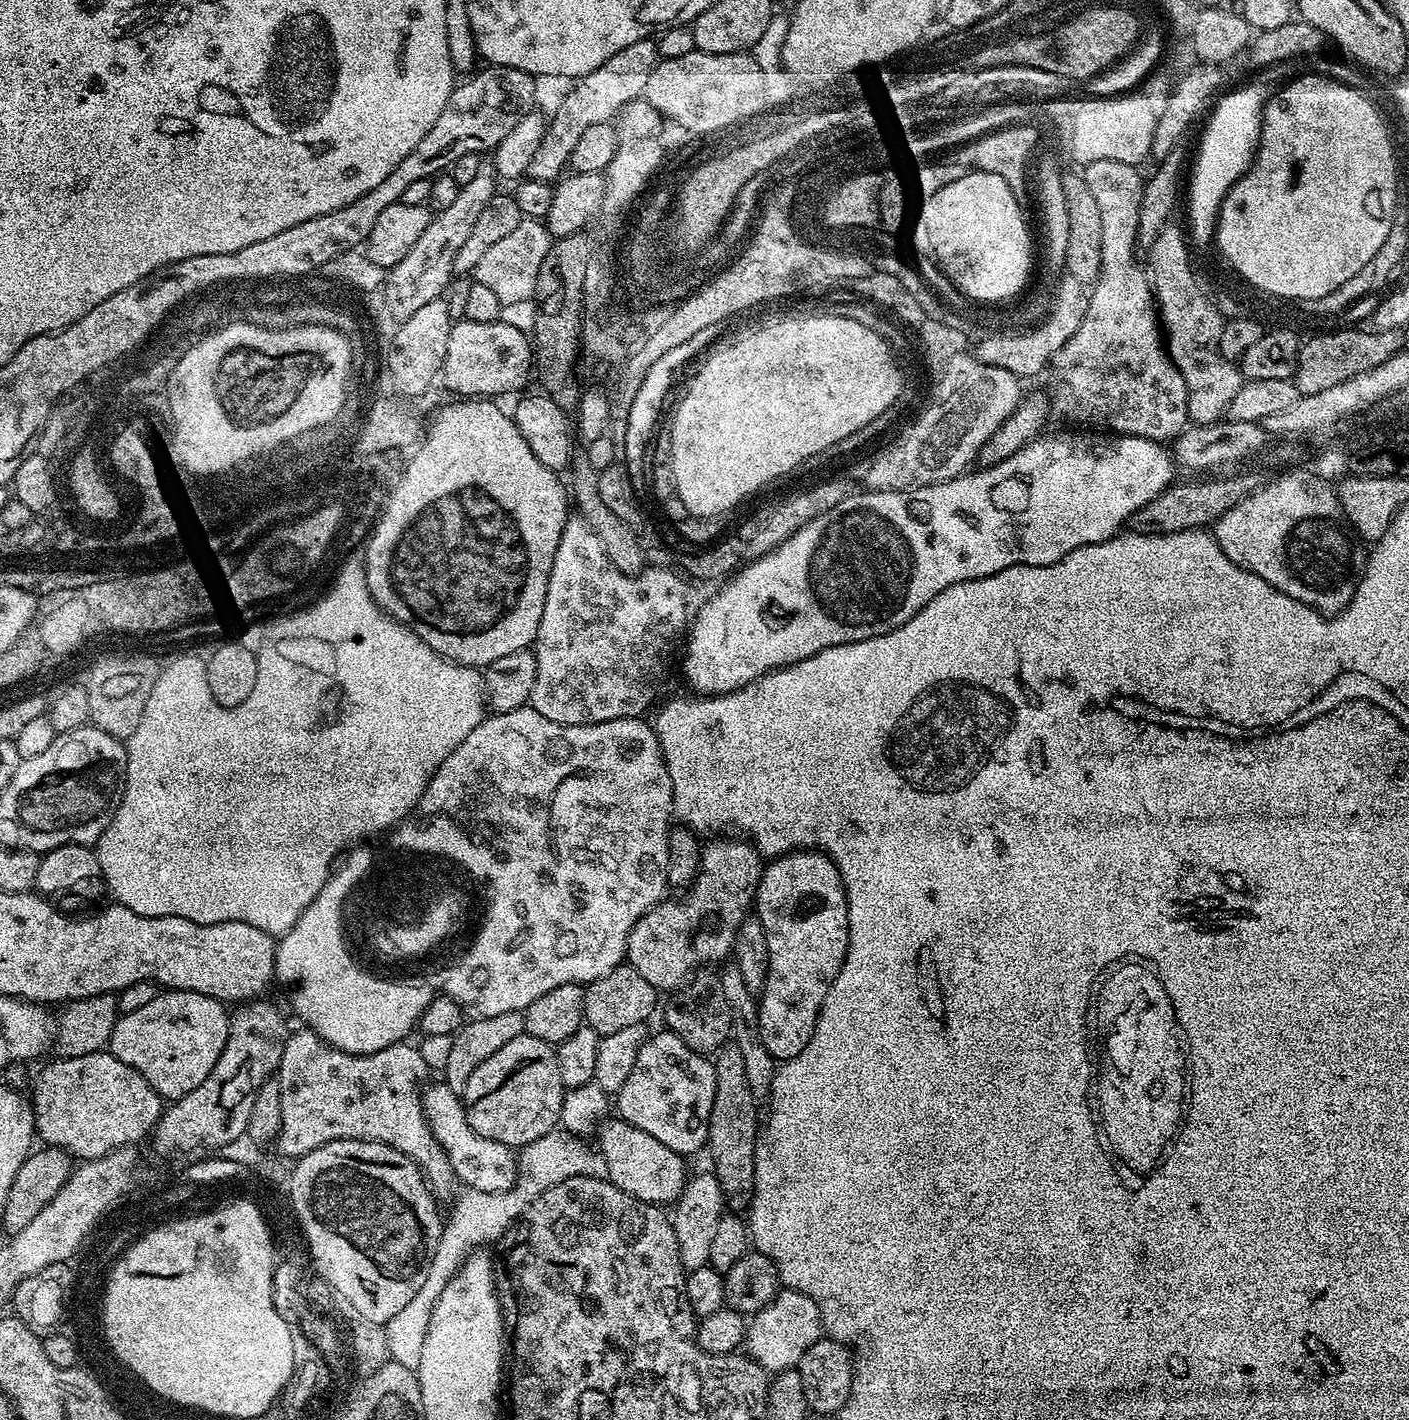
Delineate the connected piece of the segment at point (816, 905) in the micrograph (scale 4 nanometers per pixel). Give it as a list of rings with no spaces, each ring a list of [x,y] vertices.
[[[797,850],[788,852],[785,856],[775,857],[765,867],[760,879],[760,885],[756,891],[754,916],[755,919],[762,922],[762,930],[766,930],[766,946],[770,946],[768,977],[764,983],[764,989],[758,994],[758,1026],[760,1027],[762,1042],[766,1046],[766,1050],[770,1050],[773,1060],[783,1062],[802,1054],[802,1050],[806,1050],[806,1042],[810,1042],[810,1038],[815,1034],[816,1024],[825,1011],[830,986],[834,982],[834,978],[838,978],[846,958],[846,950],[848,949],[848,899],[846,898],[846,890],[844,889],[842,874],[838,870],[838,866],[820,850]]]

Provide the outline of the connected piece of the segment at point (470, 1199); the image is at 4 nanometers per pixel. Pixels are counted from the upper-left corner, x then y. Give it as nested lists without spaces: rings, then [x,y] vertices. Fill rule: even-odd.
[[[530,1142],[525,1148],[519,1149],[519,1179],[510,1190],[479,1192],[468,1188],[455,1197],[456,1209],[452,1212],[452,1218],[448,1218],[445,1223],[438,1250],[434,1250],[434,1262],[430,1262],[430,1274],[426,1274],[426,1282],[422,1282],[418,1294],[414,1294],[408,1305],[398,1310],[398,1314],[394,1314],[394,1318],[390,1318],[385,1327],[386,1342],[394,1364],[401,1364],[413,1370],[419,1366],[422,1362],[422,1346],[426,1342],[426,1330],[430,1330],[430,1314],[434,1314],[438,1298],[442,1298],[446,1284],[464,1265],[464,1259],[473,1255],[474,1250],[479,1249],[476,1248],[479,1244],[492,1244],[508,1227],[511,1229],[527,1212],[528,1205],[547,1190],[548,1187],[538,1184],[538,1180],[532,1180],[534,1176],[538,1176],[538,1170],[542,1170],[538,1168],[538,1158],[534,1156],[538,1156],[538,1142]]]

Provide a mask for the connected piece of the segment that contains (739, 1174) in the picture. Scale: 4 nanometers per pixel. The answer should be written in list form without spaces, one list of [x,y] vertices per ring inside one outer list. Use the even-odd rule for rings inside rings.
[[[729,1042],[715,1053],[716,1089],[714,1090],[714,1110],[710,1110],[708,1123],[707,1151],[712,1151],[711,1171],[716,1173],[722,1186],[724,1203],[733,1213],[740,1214],[752,1203],[754,1190],[754,1150],[758,1135],[756,1124],[757,1097],[750,1090],[746,1078],[746,1065],[742,1050],[735,1042]]]

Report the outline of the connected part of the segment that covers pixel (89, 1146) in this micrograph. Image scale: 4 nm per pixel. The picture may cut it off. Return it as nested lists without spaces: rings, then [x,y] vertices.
[[[107,1050],[95,1052],[94,1054],[56,1058],[53,1059],[53,1061],[53,1064],[48,1064],[41,1070],[40,1077],[37,1078],[36,1085],[32,1088],[32,1093],[30,1092],[32,1112],[36,1116],[36,1135],[47,1147],[60,1148],[63,1152],[68,1153],[69,1156],[80,1162],[85,1160],[97,1160],[106,1154],[116,1151],[118,1148],[139,1145],[139,1140],[142,1139],[144,1135],[145,1139],[145,1137],[155,1129],[156,1123],[160,1120],[162,1101],[160,1095],[154,1090],[154,1086],[150,1086],[150,1082],[146,1082],[146,1078],[142,1078],[142,1074],[138,1074],[138,1070],[126,1066],[126,1062],[118,1062],[118,1058],[114,1058],[112,1053]]]

